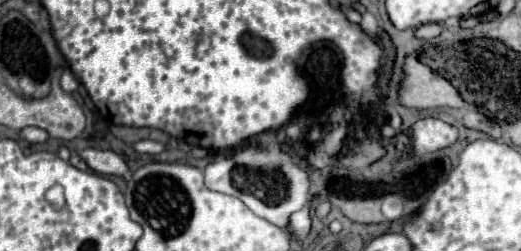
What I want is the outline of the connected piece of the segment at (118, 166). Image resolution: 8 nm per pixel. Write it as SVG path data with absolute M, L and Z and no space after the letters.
M87 147L79 155L95 173L101 173L101 175L125 175L127 173L127 163L113 151Z

